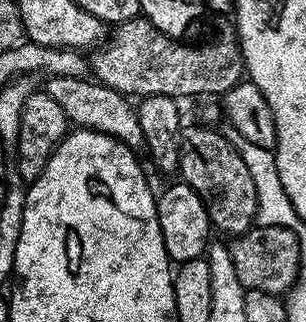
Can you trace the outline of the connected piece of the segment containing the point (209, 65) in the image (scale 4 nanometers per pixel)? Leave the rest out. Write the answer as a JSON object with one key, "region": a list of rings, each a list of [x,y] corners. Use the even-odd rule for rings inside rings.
{"region":[[[124,20],[108,33],[104,43],[92,53],[92,75],[98,84],[105,84],[111,90],[122,92],[130,98],[155,94],[174,98],[221,98],[246,75],[241,39],[232,23],[222,26],[217,40],[197,44],[194,48],[185,42],[181,38],[165,36],[150,20]]]}

